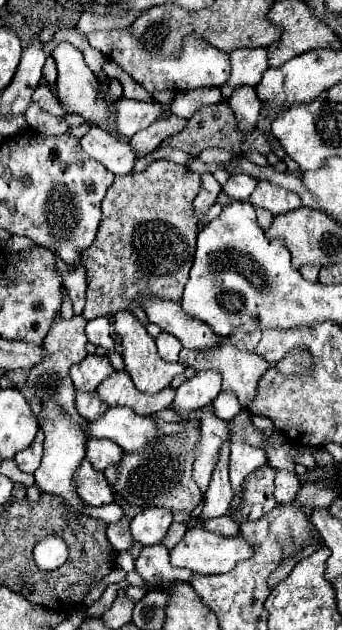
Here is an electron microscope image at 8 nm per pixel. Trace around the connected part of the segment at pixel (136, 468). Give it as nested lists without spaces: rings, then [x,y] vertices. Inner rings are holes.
[[[190,429],[178,435],[166,435],[160,443],[150,445],[144,453],[134,453],[118,465],[106,467],[104,475],[114,489],[116,501],[122,505],[128,517],[138,515],[148,507],[166,507],[170,511],[190,513],[200,501],[202,493],[192,481],[192,463],[194,463],[194,445],[198,441],[198,431]]]

